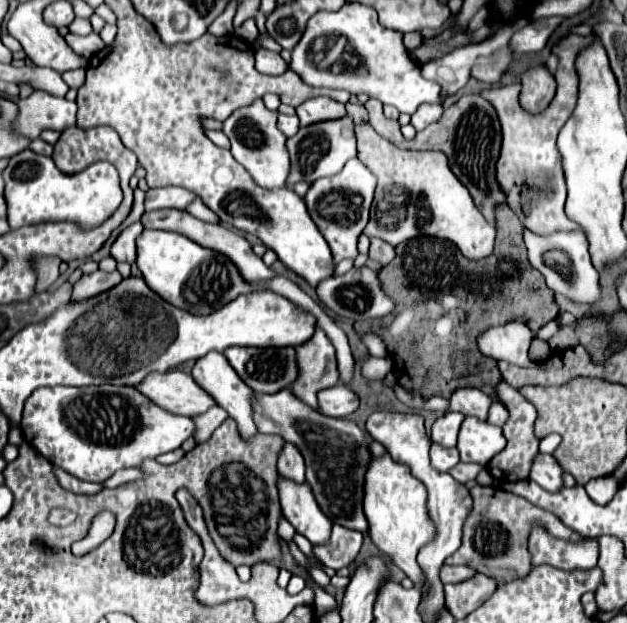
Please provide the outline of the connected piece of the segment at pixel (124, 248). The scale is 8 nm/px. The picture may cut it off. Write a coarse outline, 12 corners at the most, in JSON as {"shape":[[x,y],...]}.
{"shape":[[142,223],[126,227],[114,241],[110,255],[116,261],[136,261],[136,237]]}

